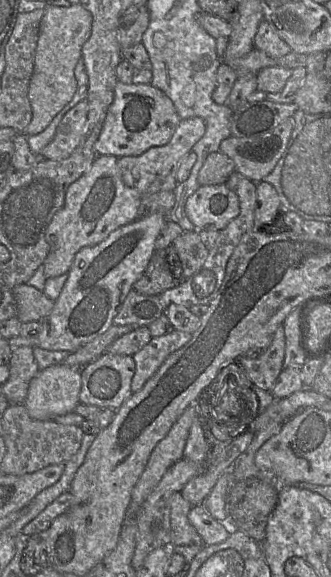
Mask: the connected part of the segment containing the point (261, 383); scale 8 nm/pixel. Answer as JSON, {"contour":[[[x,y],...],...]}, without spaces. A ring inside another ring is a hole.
{"contour":[[[280,325],[270,346],[257,357],[241,357],[236,361],[243,366],[253,384],[263,390],[272,392],[274,385],[284,368],[285,330]]]}

